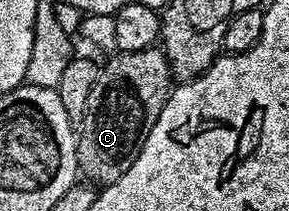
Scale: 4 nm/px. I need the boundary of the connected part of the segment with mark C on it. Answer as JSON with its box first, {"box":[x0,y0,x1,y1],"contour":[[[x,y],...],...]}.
{"box":[77,46,173,187],"contour":[[[153,46],[143,51],[116,52],[111,56],[98,70],[95,85],[87,95],[87,111],[77,129],[78,170],[97,187],[115,182],[138,158],[173,87],[169,61],[160,48]]]}

